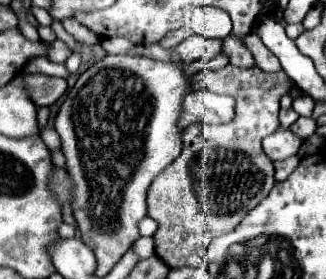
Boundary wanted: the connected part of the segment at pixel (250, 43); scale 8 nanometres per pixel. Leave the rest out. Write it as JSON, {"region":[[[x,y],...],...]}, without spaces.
{"region":[[[252,31],[244,37],[244,45],[248,47],[248,51],[252,53],[254,61],[258,67],[262,67],[264,71],[278,71],[280,69],[280,63],[276,59],[276,55],[272,55],[266,45],[258,39],[258,35],[254,35]]]}

